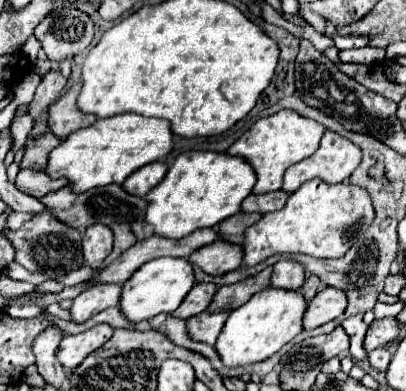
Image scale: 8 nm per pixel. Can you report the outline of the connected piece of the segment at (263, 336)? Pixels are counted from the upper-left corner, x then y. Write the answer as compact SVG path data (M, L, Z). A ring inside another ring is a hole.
M265 288L257 292L247 304L239 306L229 314L215 342L215 350L221 362L227 368L239 368L267 360L303 330L301 322L305 308L307 308L307 300L303 300L301 292L277 290L277 288Z

